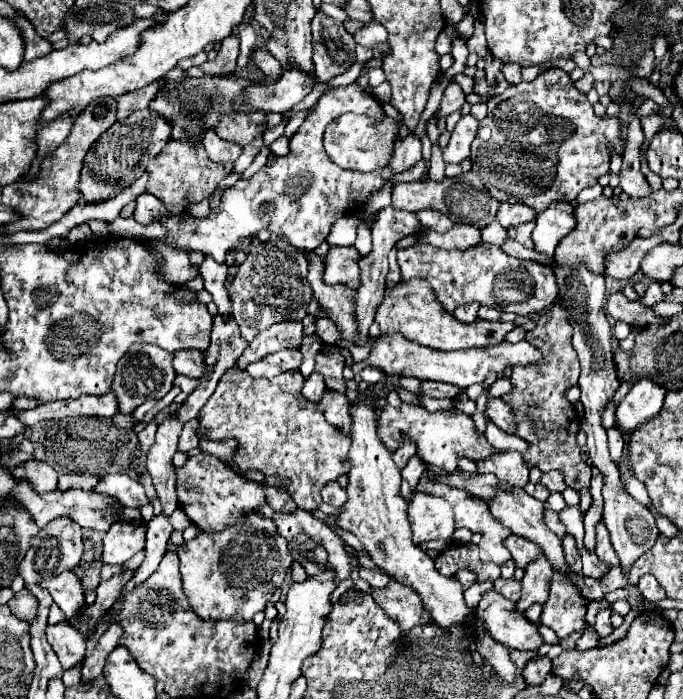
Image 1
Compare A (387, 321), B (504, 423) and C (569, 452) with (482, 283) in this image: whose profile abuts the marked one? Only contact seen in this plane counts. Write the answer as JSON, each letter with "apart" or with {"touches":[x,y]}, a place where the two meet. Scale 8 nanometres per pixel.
{"A":{"touches":[432,291]},"B":"apart","C":{"touches":[548,308]}}

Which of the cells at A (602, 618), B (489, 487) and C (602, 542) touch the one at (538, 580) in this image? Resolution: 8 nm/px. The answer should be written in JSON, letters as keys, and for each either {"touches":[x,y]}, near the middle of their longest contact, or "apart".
{"A":"apart","B":{"touches":[549,562]},"C":"apart"}

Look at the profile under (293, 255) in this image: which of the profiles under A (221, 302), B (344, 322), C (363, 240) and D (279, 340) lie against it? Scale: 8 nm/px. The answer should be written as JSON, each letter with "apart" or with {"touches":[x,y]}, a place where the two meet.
{"A":{"touches":[230,301]},"B":{"touches":[307,273]},"C":"apart","D":{"touches":[274,324]}}

